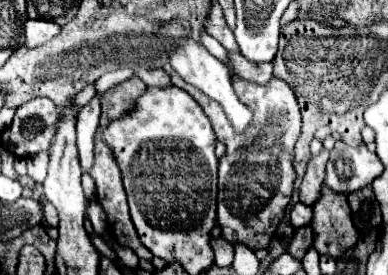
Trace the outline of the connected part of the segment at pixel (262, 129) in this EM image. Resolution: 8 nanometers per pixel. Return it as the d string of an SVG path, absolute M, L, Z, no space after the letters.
M176 72L170 74L172 84L186 90L198 104L204 108L206 116L212 122L212 128L220 142L226 144L226 154L220 158L218 168L218 216L216 222L222 228L222 238L234 244L244 244L250 250L266 248L278 228L278 224L284 218L286 206L290 204L292 192L294 192L294 144L300 136L302 116L298 108L298 100L292 92L292 88L278 78L272 78L270 84L254 84L248 80L232 76L232 86L252 112L254 120L250 122L250 128L246 132L234 132L232 124L226 120L226 114L222 112L222 106L214 100L210 100L204 92L198 88L186 84Z

